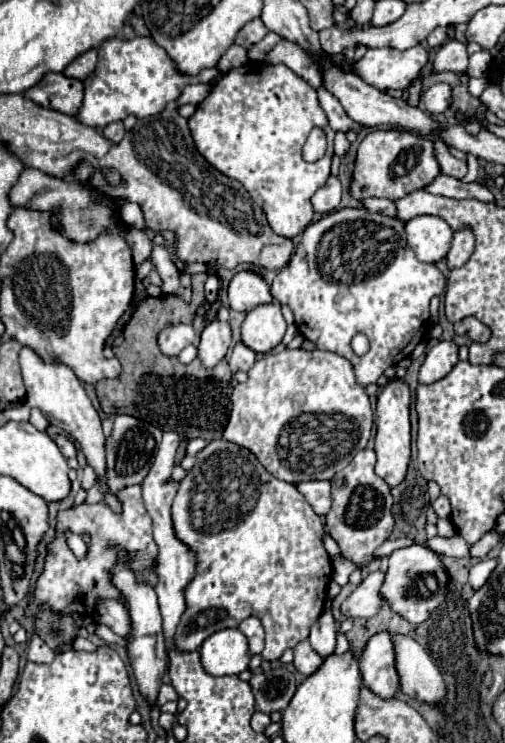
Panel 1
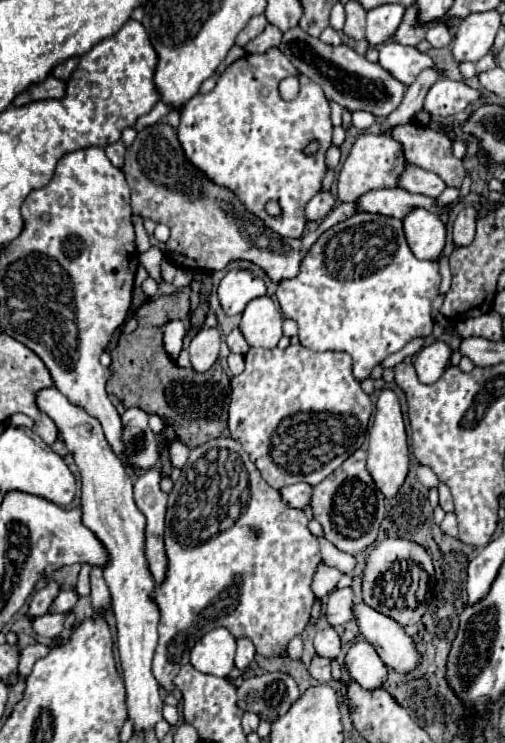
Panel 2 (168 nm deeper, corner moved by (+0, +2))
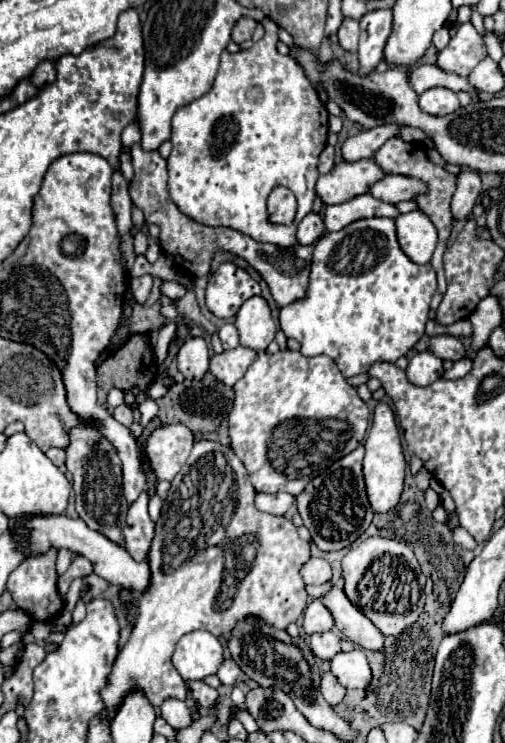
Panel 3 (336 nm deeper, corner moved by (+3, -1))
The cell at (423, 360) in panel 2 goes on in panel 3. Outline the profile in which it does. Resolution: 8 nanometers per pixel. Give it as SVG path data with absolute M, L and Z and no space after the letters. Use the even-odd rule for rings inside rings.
M429 350L415 354L407 366L407 378L415 386L429 386L441 374L443 374L443 360Z

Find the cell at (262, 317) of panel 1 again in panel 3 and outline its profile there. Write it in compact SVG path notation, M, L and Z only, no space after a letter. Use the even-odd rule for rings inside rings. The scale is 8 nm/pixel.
M261 296L249 298L239 308L235 326L239 330L241 346L251 350L265 350L275 340L277 332L269 304Z

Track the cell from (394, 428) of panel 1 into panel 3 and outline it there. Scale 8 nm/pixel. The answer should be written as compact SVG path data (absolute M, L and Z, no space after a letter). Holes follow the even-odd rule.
M379 402L373 412L373 424L365 440L365 460L363 460L363 474L367 484L367 496L373 506L373 512L389 512L399 504L399 496L403 492L403 478L405 478L405 456L401 448L401 438L397 430L395 416L389 404Z

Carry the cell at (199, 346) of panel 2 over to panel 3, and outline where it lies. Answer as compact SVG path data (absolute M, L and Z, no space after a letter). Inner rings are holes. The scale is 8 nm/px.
M203 336L187 338L177 354L179 372L189 380L201 380L209 370L209 348Z

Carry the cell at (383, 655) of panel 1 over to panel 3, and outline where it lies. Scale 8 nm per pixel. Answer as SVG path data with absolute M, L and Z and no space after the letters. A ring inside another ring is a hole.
M363 650L339 652L331 660L331 672L345 688L367 688L371 684L371 668Z

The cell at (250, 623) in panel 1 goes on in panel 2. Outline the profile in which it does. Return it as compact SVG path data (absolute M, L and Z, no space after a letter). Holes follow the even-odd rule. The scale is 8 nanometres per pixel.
M240 639L238 641L238 649L236 649L236 659L234 659L234 665L236 665L236 669L244 669L244 667L248 667L248 663L254 659L254 645L252 645L252 641L248 641L248 639Z

